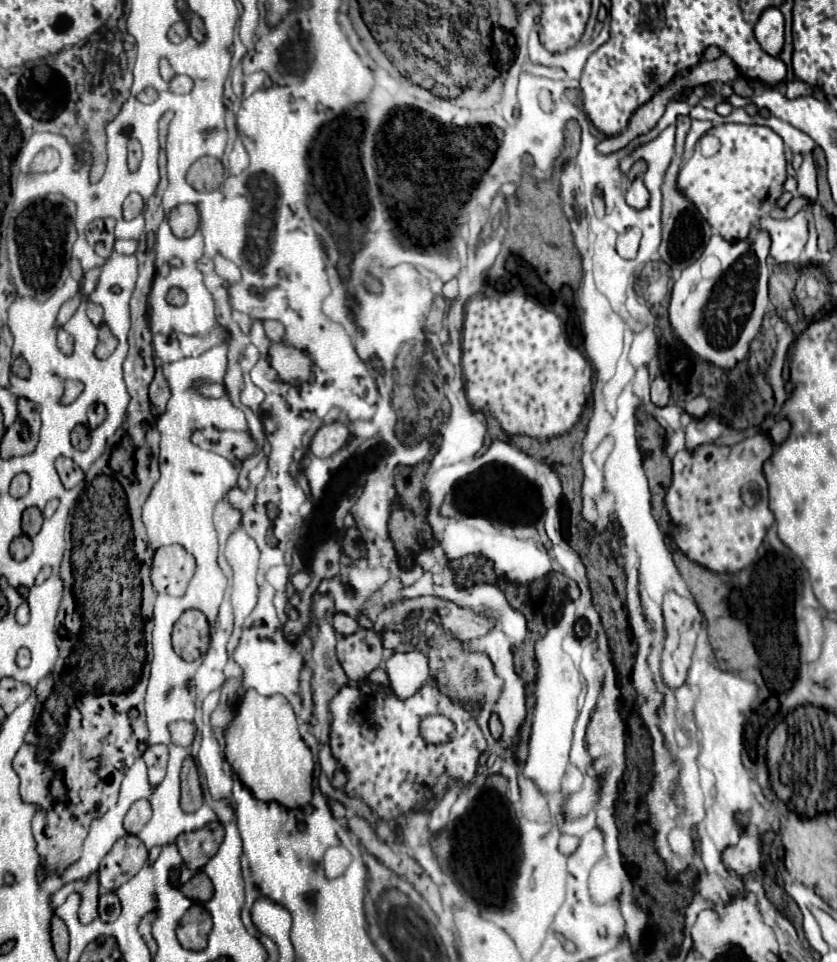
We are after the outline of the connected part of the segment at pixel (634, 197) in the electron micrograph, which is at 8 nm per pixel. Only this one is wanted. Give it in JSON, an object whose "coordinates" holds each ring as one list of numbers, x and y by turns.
{"coordinates":[[634,179,630,183,630,187,626,187,626,191,624,191,624,199,634,209,642,209,644,205,648,205,648,189,644,189,644,181]]}

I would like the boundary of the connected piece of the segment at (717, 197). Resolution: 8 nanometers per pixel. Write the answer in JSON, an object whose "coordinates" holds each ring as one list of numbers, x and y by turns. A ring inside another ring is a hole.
{"coordinates":[[722,123,708,133,720,139,720,151,714,157,704,157,696,151,682,167,676,187,726,241,746,239,752,225,770,215,784,191,788,177,784,141,762,125]]}

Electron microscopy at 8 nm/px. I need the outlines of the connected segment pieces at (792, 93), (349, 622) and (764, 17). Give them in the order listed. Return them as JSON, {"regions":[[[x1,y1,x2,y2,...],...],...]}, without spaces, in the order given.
{"regions":[[[790,81,788,83,788,91,786,91,786,97,800,97,800,95,812,95,812,87,804,81]],[[336,615,332,623,334,623,334,629,342,635,352,635,356,631,356,621,346,615]],[[768,7,760,15,760,19,754,27,754,33,756,33,756,41,760,43,760,47,764,51,768,51,770,55,778,55,784,45,784,17,782,17,782,13,776,7]]]}

